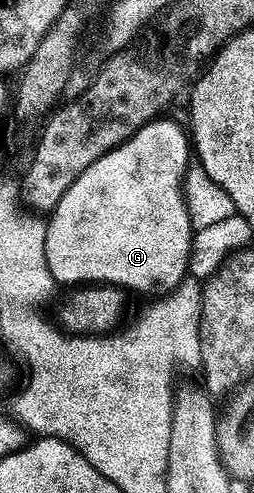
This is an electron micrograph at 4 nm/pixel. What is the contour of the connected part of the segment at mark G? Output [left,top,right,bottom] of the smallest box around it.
[44,116,194,292]

